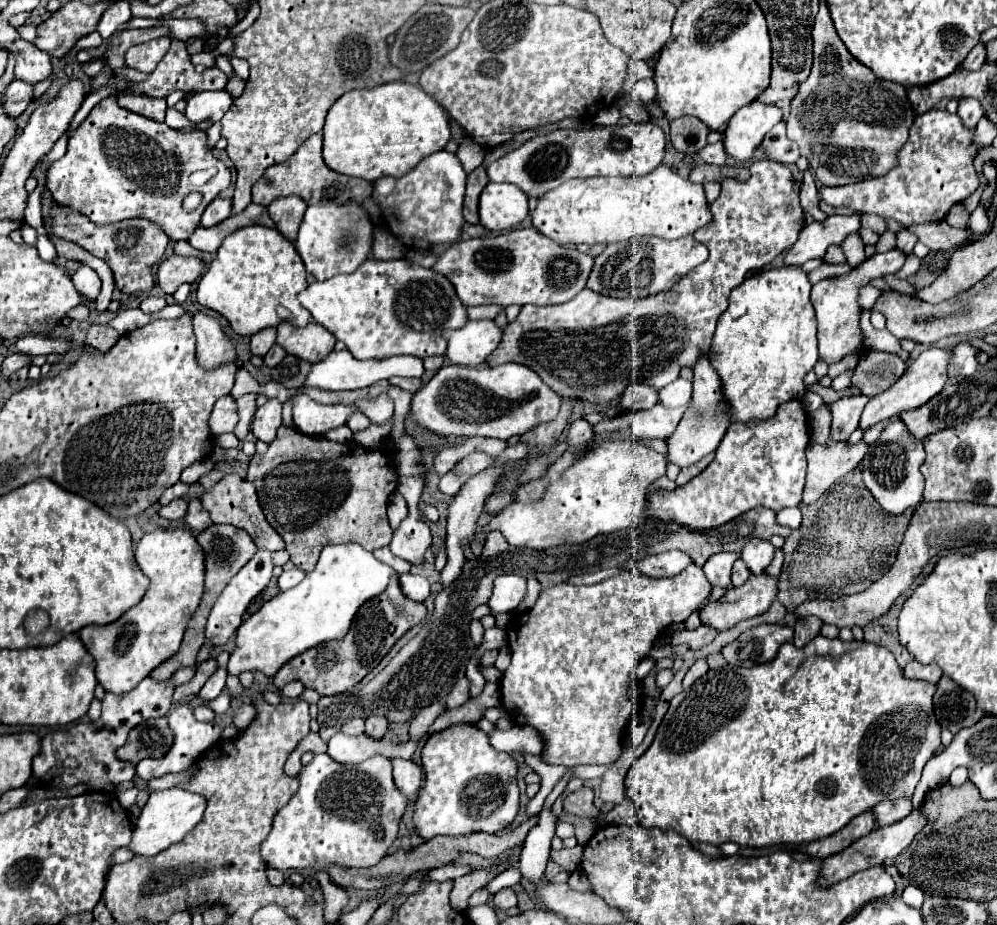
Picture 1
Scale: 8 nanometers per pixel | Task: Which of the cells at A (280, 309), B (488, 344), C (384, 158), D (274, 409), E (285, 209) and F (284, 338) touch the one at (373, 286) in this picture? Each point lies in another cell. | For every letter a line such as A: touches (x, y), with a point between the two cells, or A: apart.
A: touches (301, 302)
B: touches (445, 337)
C: apart
D: apart
E: apart
F: touches (325, 328)

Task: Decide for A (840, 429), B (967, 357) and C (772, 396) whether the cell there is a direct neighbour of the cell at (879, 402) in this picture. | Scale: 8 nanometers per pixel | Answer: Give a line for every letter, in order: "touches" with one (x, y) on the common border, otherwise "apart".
A: touches (862, 412)
B: touches (947, 365)
C: apart

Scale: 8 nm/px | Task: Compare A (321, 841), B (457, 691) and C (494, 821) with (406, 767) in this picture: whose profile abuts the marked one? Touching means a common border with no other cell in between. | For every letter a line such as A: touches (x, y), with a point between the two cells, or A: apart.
A: touches (395, 783)
B: apart
C: touches (422, 783)

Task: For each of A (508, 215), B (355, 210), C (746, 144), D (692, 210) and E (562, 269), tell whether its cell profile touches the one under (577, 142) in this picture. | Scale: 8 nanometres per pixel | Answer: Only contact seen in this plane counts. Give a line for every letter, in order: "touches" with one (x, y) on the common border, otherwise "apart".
A: touches (511, 183)
B: apart
C: apart
D: touches (600, 175)
E: apart

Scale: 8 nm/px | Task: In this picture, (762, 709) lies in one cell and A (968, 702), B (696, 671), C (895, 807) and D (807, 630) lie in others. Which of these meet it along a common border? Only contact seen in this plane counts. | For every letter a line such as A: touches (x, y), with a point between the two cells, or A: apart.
A: touches (932, 707)
B: touches (696, 680)
C: touches (892, 799)
D: touches (805, 643)

